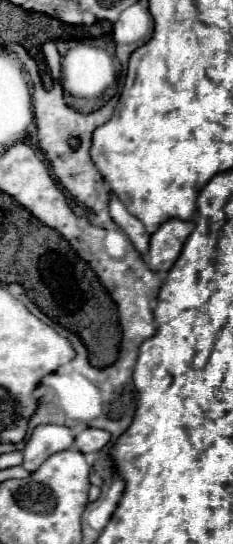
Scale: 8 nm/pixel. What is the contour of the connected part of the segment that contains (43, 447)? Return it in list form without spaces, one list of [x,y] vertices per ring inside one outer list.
[[[37,426],[23,450],[23,468],[29,472],[37,472],[49,456],[69,450],[73,442],[75,432],[67,426]]]

